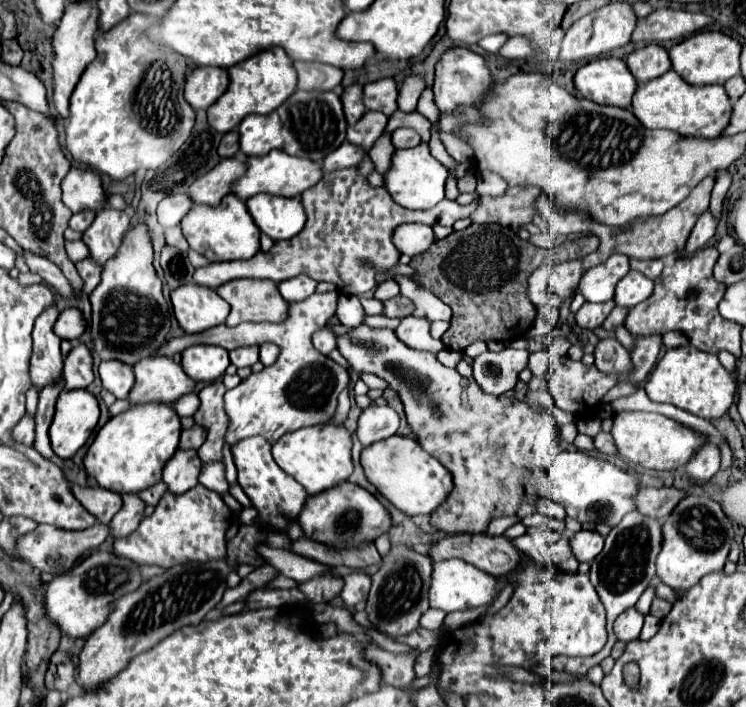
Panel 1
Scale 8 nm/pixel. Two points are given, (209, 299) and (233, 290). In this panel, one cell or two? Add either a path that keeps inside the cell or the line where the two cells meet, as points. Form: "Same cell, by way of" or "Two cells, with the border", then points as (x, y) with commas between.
Two cells, with the border (216, 290), (218, 295), (231, 307), (225, 324)

